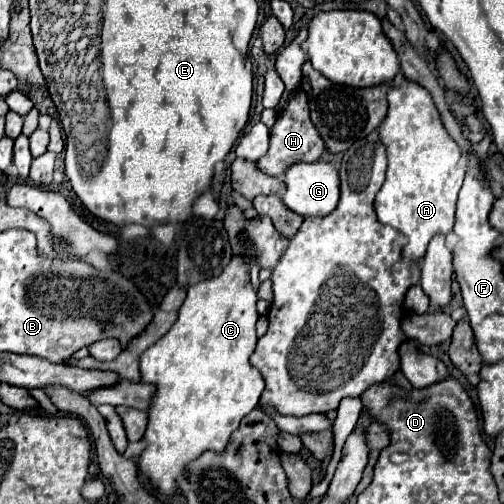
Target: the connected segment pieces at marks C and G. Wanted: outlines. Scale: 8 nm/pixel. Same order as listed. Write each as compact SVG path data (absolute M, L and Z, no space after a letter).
M233 257L219 277L211 277L187 289L175 325L141 355L141 381L155 385L155 393L149 401L149 425L143 435L145 449L139 455L137 471L149 479L157 493L167 497L175 495L177 479L187 477L187 465L205 451L223 453L239 421L257 407L265 383L249 363L257 345L255 323L259 313L255 303L257 293L249 283L249 267L239 257Z
M295 163L285 173L285 185L287 191L283 195L283 203L303 217L329 215L339 203L339 171L333 163Z

